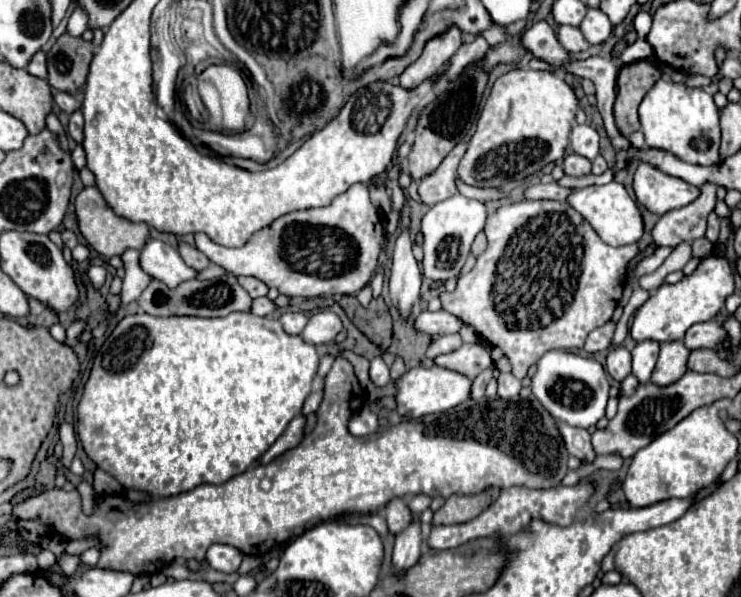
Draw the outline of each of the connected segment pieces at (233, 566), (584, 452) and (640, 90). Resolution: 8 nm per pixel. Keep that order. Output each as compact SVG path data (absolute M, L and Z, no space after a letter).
M212 544L206 552L206 560L214 570L232 574L238 570L238 566L242 562L242 552L228 544Z
M560 422L558 432L560 432L562 440L564 440L564 446L566 446L568 454L580 458L582 462L592 462L596 458L596 454L592 450L592 444L590 444L588 430L574 428L574 426L568 426L568 424Z
M640 60L620 68L618 72L618 90L614 102L614 120L622 136L630 136L640 130L638 106L644 94L652 88L652 84L660 78L660 72L654 64Z

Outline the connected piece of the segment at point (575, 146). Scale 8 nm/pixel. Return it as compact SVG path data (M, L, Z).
M574 124L570 132L570 148L588 160L594 160L598 156L598 132L588 124Z

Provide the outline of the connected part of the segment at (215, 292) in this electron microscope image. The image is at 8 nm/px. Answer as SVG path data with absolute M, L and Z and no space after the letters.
M226 274L222 278L214 278L214 280L186 280L182 284L178 284L174 290L164 286L158 280L152 280L148 284L148 288L140 294L138 304L140 308L150 314L150 316L228 316L230 312L246 312L250 306L250 296L248 292L236 282L236 276Z

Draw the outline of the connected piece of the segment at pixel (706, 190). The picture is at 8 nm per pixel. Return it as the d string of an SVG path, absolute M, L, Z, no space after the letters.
M704 182L698 186L700 196L680 210L672 210L660 216L658 224L652 230L652 238L656 246L678 246L680 242L704 238L706 232L706 218L714 210L716 204L716 190L714 182Z

